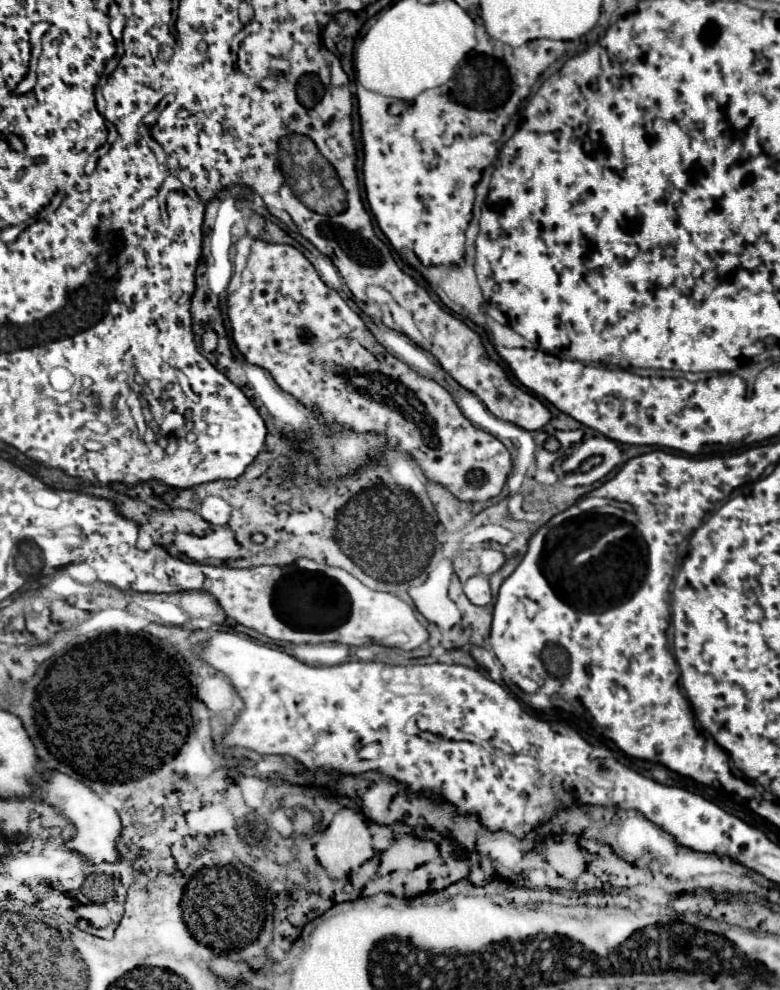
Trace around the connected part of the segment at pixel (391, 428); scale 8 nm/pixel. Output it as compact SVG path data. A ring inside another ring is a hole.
M253 241L253 247L251 247L251 255L249 255L249 261L247 261L247 267L241 275L241 289L235 291L233 295L229 295L229 319L231 319L231 327L233 327L233 341L237 345L237 349L243 353L243 357L253 363L253 365L259 365L263 369L267 369L273 379L277 381L277 385L291 393L295 399L299 399L301 403L305 403L307 407L313 407L315 411L319 411L319 419L327 421L327 423L339 423L339 425L345 425L353 431L359 431L359 433L367 433L367 431L373 431L373 433L383 433L389 437L389 441L393 445L397 445L399 449L403 449L407 455L411 455L417 465L423 469L423 473L427 475L427 479L435 481L435 483L441 483L443 487L447 487L459 501L487 501L491 497L497 497L502 492L509 471L511 471L511 457L509 457L509 451L505 449L505 445L495 439L493 435L481 431L481 429L475 429L467 419L465 415L461 413L461 409L457 407L455 399L451 397L451 393L447 389L443 389L439 383L435 383L433 379L427 379L427 377L421 377L419 373L415 373L409 365L405 365L403 361L395 359L393 355L389 355L377 341L375 337L369 333L369 329L365 327L365 323L361 321L361 317L349 309L349 305L339 297L337 291L329 289L317 275L315 267L303 257L301 251L297 251L295 247L291 245L273 245L273 243L265 243L265 241Z

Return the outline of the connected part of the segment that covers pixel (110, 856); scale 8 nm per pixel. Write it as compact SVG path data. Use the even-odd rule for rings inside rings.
M53 773L51 779L37 787L37 791L43 795L45 803L55 805L57 809L61 809L61 813L75 825L75 835L67 841L67 847L75 849L77 853L85 855L91 863L101 863L101 861L117 861L119 853L115 849L115 843L119 839L119 831L121 831L121 821L117 811L105 801L101 799L97 793L91 793L91 789L87 789L87 785L63 775L63 773Z

